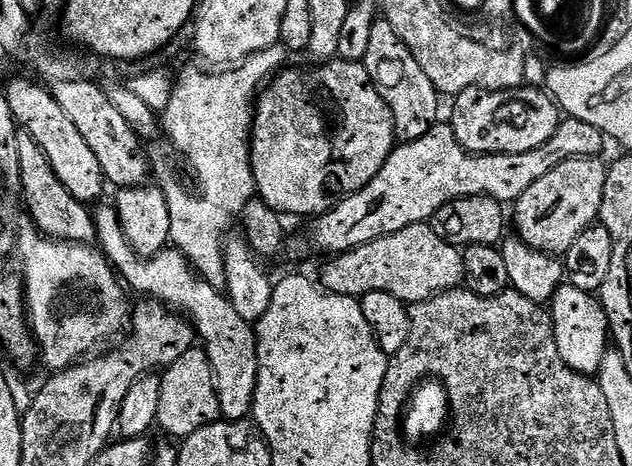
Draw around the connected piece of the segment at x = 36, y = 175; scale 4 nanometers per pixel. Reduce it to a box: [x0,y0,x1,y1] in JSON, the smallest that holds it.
[16,131,97,245]

